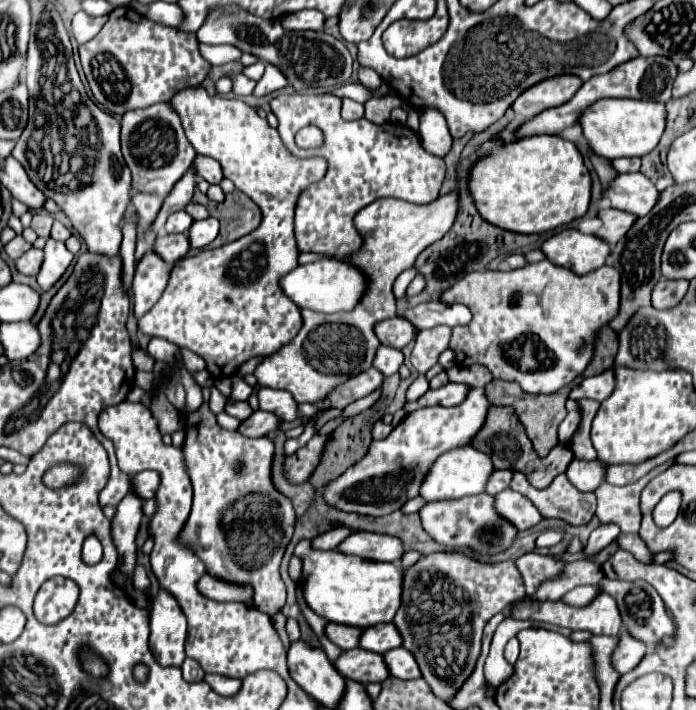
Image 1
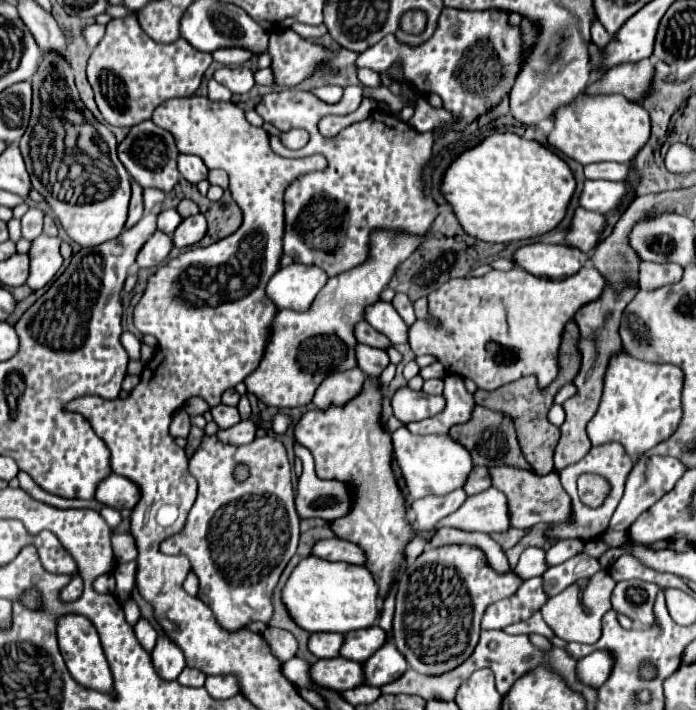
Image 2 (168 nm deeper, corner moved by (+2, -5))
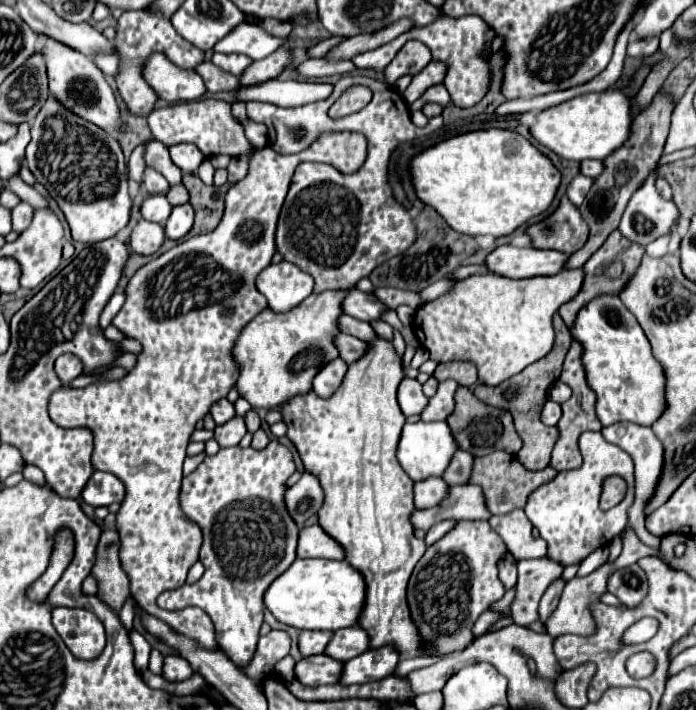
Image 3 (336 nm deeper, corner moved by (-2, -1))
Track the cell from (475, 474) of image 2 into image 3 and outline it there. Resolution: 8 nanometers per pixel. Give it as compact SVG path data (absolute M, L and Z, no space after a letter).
M458 451L454 455L454 461L450 463L450 469L446 471L444 481L448 481L450 485L466 485L466 483L470 483L472 465L474 465L474 457L470 453L466 453L466 451Z

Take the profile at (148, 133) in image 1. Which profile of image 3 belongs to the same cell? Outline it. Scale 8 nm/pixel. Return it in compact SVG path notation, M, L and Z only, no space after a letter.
M150 137L144 145L146 145L146 151L144 151L146 167L152 167L158 173L162 173L170 185L178 185L182 179L182 171L172 163L168 147L154 137Z

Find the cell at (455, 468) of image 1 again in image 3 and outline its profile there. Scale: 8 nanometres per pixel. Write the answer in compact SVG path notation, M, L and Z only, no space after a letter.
M416 421L416 423L404 425L396 457L412 481L424 481L426 477L442 477L458 449L460 447L458 447L458 443L456 443L446 421L438 421L438 423Z

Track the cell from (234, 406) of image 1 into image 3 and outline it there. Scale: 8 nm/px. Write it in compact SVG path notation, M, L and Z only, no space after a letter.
M222 399L222 401L214 403L214 405L212 405L212 409L210 409L210 413L212 413L212 417L214 417L216 425L222 425L222 423L230 421L232 417L236 417L234 405L232 405L228 399Z

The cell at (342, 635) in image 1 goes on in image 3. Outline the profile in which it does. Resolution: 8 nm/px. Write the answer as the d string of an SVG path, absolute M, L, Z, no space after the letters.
M302 631L300 635L300 641L298 641L298 647L300 647L300 653L304 657L310 657L310 655L318 655L318 653L324 653L326 645L330 643L334 633L318 633L318 631Z

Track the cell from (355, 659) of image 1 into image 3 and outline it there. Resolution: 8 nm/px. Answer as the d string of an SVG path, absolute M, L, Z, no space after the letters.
M318 655L318 657L304 657L302 661L296 663L296 679L302 685L336 685L340 683L344 663L334 661L328 655Z

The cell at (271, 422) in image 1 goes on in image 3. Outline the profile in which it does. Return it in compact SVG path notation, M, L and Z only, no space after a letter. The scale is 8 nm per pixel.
M234 417L224 425L218 425L214 429L214 439L220 443L220 447L232 447L238 445L242 441L242 437L246 435L246 425L242 421L242 417Z

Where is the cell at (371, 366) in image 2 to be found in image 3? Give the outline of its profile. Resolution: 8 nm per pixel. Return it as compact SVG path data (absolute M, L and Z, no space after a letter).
M340 333L336 337L336 345L338 345L338 351L340 351L340 357L350 365L354 361L358 361L360 357L364 357L370 349L370 343L366 341L360 341L358 337L352 337L352 335L346 335L346 333Z

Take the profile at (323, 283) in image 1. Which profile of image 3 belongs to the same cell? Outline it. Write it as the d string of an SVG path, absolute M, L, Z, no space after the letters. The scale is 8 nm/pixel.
M290 261L266 267L256 285L258 291L268 299L268 307L274 311L290 311L314 291L312 275Z

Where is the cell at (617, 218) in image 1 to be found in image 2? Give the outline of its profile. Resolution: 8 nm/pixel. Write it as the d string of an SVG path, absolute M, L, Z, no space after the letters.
M576 207L570 229L566 231L564 243L568 247L576 247L582 253L590 255L598 243L600 233L604 231L604 223L606 223L606 219L600 213L592 213L582 207Z

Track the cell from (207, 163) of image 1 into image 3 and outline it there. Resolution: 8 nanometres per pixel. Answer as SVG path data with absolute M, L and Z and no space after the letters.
M174 145L170 147L170 157L184 173L196 173L204 161L204 155L194 145Z

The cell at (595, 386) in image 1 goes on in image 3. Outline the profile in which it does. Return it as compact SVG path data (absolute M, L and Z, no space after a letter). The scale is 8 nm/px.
M556 381L556 383L550 387L550 393L548 393L548 397L550 397L552 401L556 401L556 403L564 403L570 395L572 395L572 389L570 389L566 383L562 383L562 381Z

